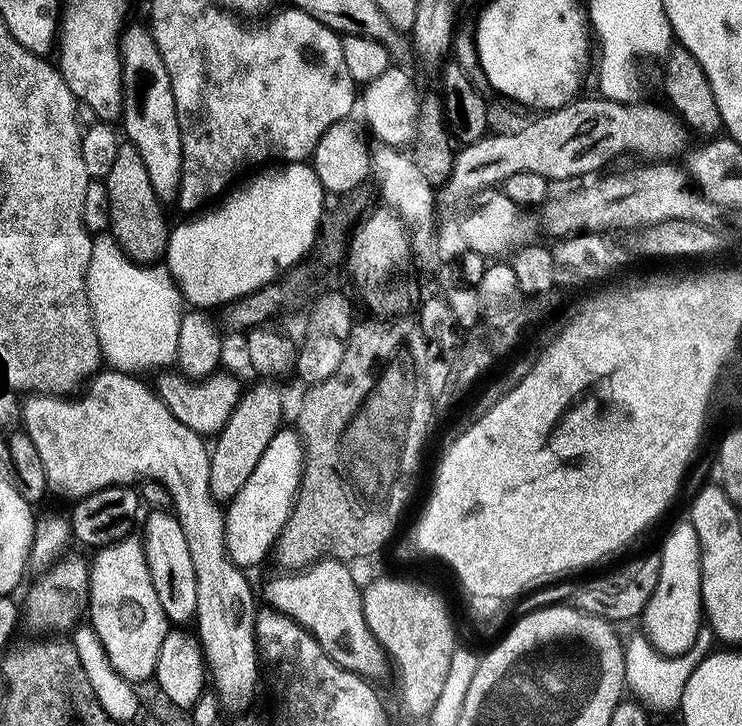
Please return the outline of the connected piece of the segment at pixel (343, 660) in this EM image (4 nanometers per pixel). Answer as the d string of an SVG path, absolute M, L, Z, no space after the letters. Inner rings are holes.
M317 560L316 563L308 565L307 568L303 570L292 570L287 574L280 574L284 576L276 576L272 581L269 582L268 585L264 588L264 600L269 609L280 612L283 616L291 616L292 619L297 620L299 624L304 627L317 642L320 643L320 649L324 651L328 657L334 662L338 662L338 666L342 666L346 670L350 670L351 672L357 672L359 676L363 676L367 678L369 681L376 682L376 679L379 678L380 675L383 674L384 668L386 672L386 657L384 654L384 649L377 644L374 637L372 637L372 631L368 629L366 626L366 622L364 621L364 598L361 592L361 589L357 586L356 589L356 580L352 577L352 572L347 563L343 560Z

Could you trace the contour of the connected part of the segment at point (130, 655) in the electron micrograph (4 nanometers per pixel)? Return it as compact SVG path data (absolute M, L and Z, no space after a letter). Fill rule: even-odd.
M130 534L125 540L108 544L91 557L88 570L88 606L87 619L92 629L98 634L98 642L106 652L110 666L119 676L130 682L136 680L151 681L158 666L158 650L162 650L162 642L170 631L170 625L162 605L158 602L158 593L154 591L154 582L150 582L150 570L146 566L144 546L135 535Z

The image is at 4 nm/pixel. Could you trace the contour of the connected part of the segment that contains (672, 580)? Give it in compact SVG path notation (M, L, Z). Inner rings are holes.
M688 522L676 524L664 536L664 545L658 549L660 569L658 586L646 602L642 613L643 635L664 656L680 656L692 648L696 635L702 630L700 602L700 543L694 526Z

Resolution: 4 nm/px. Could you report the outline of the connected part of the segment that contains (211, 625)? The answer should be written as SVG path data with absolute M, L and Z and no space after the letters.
M101 370L87 381L86 387L79 394L29 395L22 404L22 431L30 438L30 442L34 442L34 447L42 457L48 491L53 497L61 496L67 502L75 502L103 488L124 486L129 483L128 472L141 472L145 481L156 481L169 492L171 507L182 526L182 534L186 534L186 546L190 546L190 558L194 561L194 574L198 582L194 628L197 628L195 631L198 633L211 687L225 709L244 708L256 692L256 679L262 676L256 651L258 605L252 597L252 584L244 577L247 575L229 560L224 546L225 509L210 494L209 445L205 437L190 430L190 426L182 426L182 422L170 414L168 407L149 385L147 388L142 381L131 376L134 375L131 371L128 372Z

